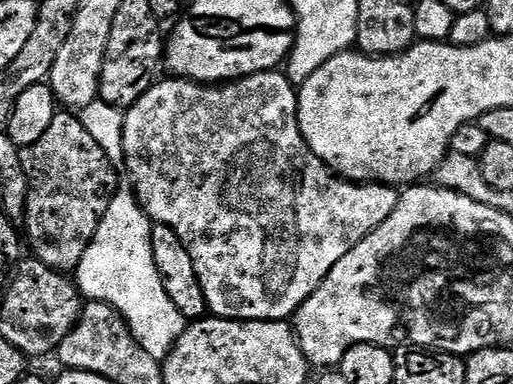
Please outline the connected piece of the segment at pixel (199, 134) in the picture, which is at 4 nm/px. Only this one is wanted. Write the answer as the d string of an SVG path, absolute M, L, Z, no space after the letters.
M282 71L257 73L242 77L238 81L227 81L222 84L199 83L185 79L159 80L151 89L140 98L131 109L125 110L124 119L124 155L126 163L125 172L134 173L132 188L140 198L146 216L151 222L172 227L176 235L186 245L190 246L192 264L196 266L196 275L204 287L204 299L207 310L215 317L227 317L230 321L285 321L293 318L294 313L324 283L328 271L356 247L392 211L396 211L400 193L395 186L383 183L359 183L347 181L339 177L334 170L328 168L322 160L308 147L304 135L300 131L298 122L298 89Z

